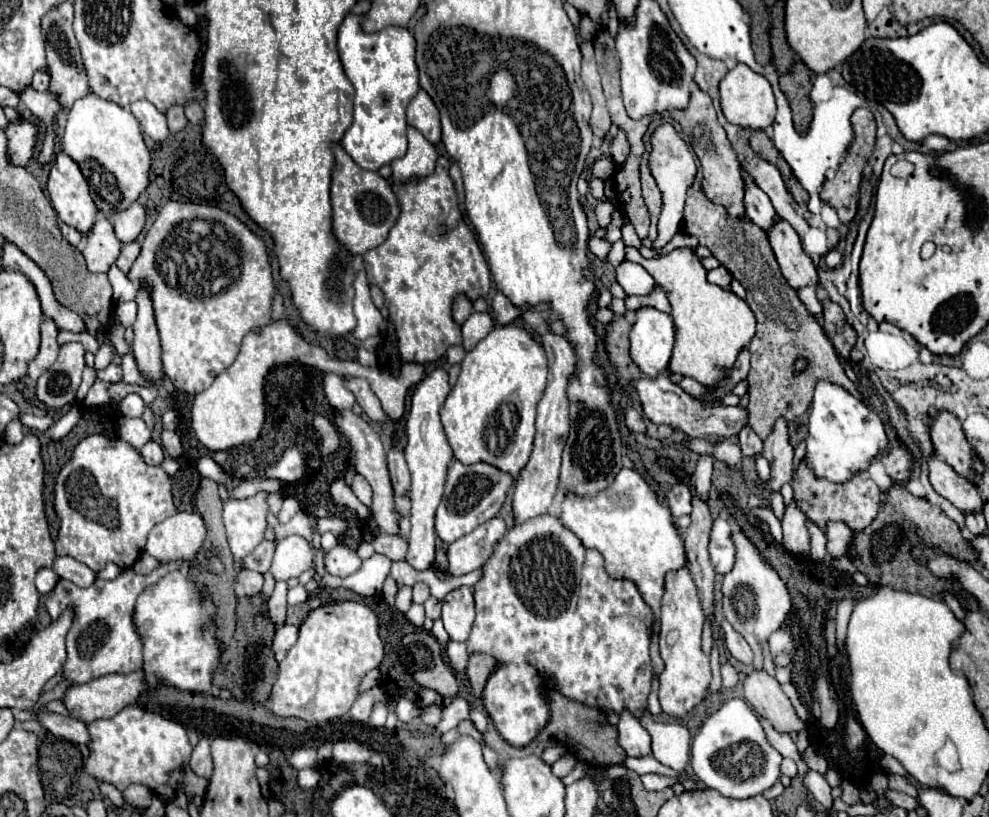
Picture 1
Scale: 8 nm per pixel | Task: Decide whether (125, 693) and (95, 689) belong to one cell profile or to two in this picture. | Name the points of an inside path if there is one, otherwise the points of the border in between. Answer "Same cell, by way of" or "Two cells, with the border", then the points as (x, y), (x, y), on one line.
Same cell, by way of (107, 698)

